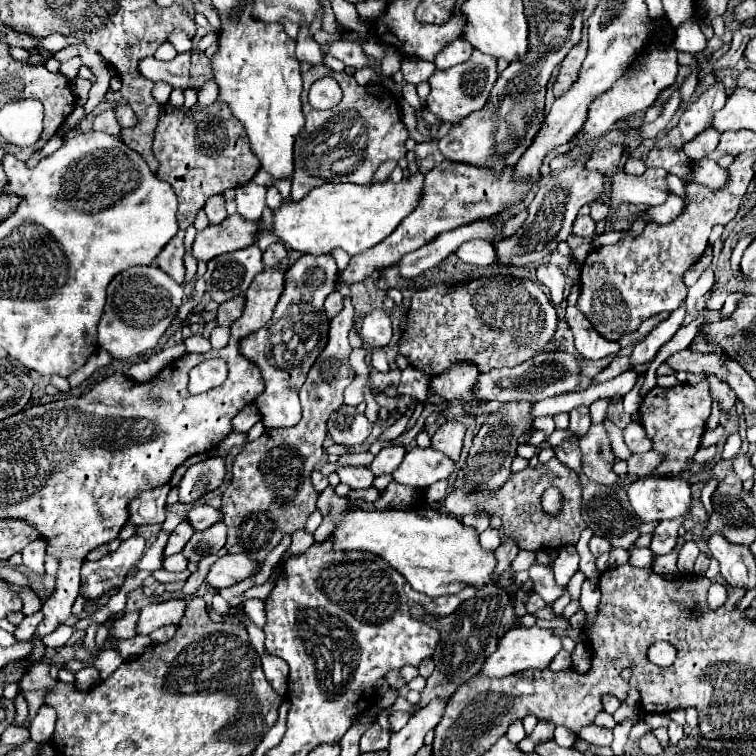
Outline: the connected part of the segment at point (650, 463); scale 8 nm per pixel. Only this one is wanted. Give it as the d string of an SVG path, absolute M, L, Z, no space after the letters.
M656 451L632 453L626 459L628 473L630 475L648 475L648 471L652 471L652 467L656 467L656 461L660 461L660 455L656 455Z

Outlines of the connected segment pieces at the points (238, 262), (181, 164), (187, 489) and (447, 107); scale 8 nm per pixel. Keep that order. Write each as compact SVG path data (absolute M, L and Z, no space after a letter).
M258 245L218 255L208 261L208 269L204 273L206 293L212 301L224 303L236 295L242 295L262 269L262 251Z
M220 101L202 111L162 107L154 135L154 155L160 161L158 177L168 181L178 197L180 229L186 229L190 223L194 223L196 213L204 207L210 195L224 193L230 187L246 185L260 169L260 159L250 149L244 125L228 111L228 105Z
M208 457L206 461L188 467L178 485L180 503L194 503L196 499L220 487L222 481L224 481L224 459L222 457Z
M480 51L472 53L472 59L468 63L454 65L444 71L434 71L434 75L428 79L430 83L430 95L426 99L426 107L440 119L440 121L450 121L458 123L460 119L468 117L474 111L480 111L496 83L496 59L492 55L484 55Z

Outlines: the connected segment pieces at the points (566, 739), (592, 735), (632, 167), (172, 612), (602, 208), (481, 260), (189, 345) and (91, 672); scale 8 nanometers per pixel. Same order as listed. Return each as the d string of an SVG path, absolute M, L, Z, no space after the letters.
M560 725L560 727L556 727L556 731L554 731L554 739L556 739L556 743L558 743L560 747L572 747L576 735L570 733L570 729L566 729L566 727Z
M596 725L584 727L580 731L580 737L590 741L592 745L598 745L598 747L610 747L610 743L612 743L612 731L604 729L604 727L596 727Z
M628 155L626 157L626 163L624 163L624 171L630 173L630 175L642 175L646 171L646 165L644 165L642 159Z
M164 601L152 603L140 609L140 617L136 623L136 635L150 635L154 629L170 623L180 623L186 603L184 601Z
M602 201L590 203L590 215L592 215L592 219L596 219L596 221L606 219L606 217L608 217L608 205L602 203Z
M472 239L462 243L456 251L456 257L468 265L478 265L478 267L488 267L496 261L494 255L494 245L492 243L484 243L482 239Z
M192 335L189 338L183 340L188 353L202 354L211 350L211 344L208 338L204 338L202 335Z
M88 665L88 667L84 667L76 673L76 687L80 691L88 691L88 689L92 689L94 685L98 685L100 682L99 672L92 665Z

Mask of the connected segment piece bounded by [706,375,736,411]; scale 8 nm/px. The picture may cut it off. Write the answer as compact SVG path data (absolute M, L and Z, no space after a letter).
M708 375L706 379L708 379L708 383L710 383L712 397L714 397L714 399L720 403L722 411L732 409L732 407L734 407L734 401L736 401L736 393L732 391L732 387L730 387L726 381L718 379L716 375Z

